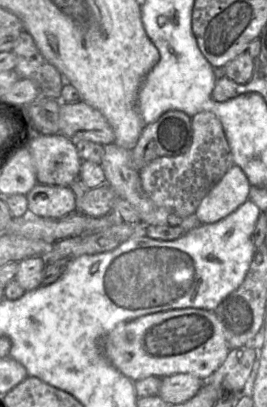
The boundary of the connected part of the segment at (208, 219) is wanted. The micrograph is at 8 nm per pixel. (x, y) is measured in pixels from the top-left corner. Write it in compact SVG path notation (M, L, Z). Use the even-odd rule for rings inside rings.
M233 165L202 199L195 214L201 224L216 223L249 200L251 184L243 170Z

